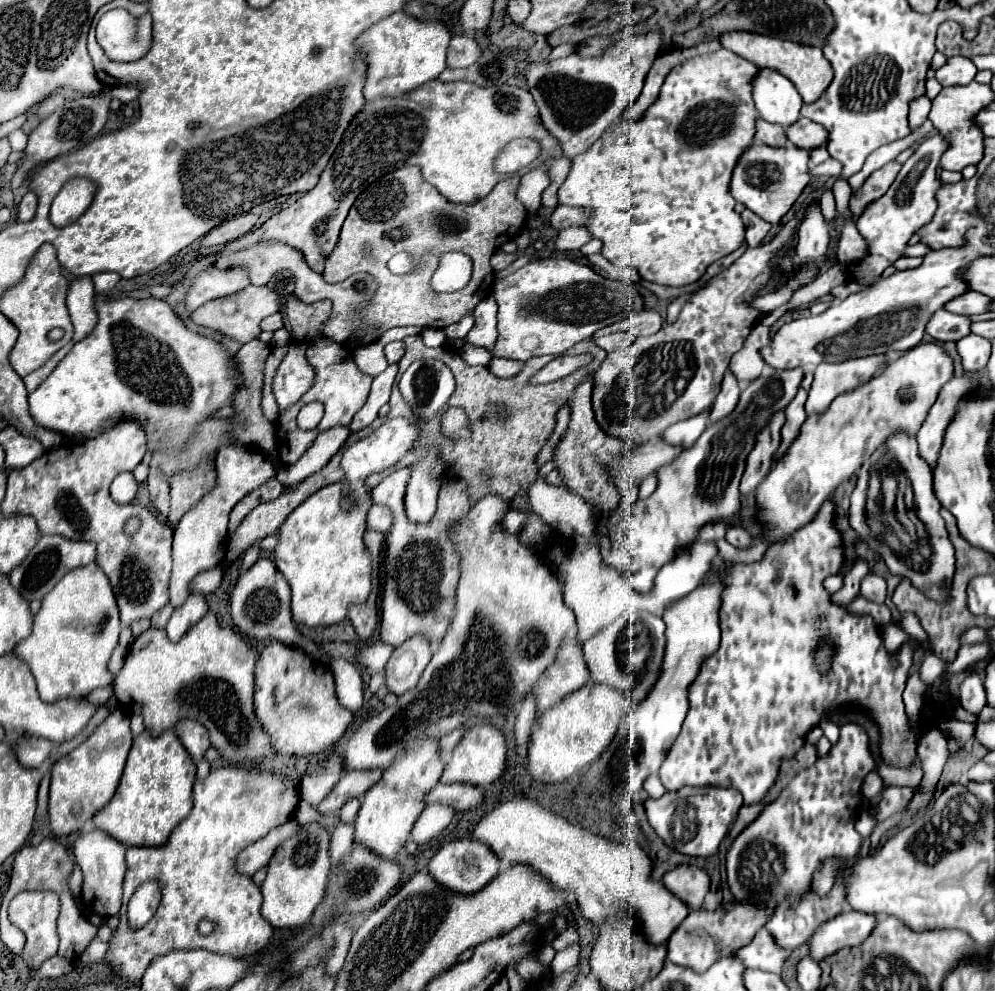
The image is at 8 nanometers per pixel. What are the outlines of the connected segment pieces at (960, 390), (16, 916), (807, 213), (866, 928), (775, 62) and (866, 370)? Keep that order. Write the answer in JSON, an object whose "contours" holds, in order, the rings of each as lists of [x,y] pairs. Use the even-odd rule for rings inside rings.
{"contours":[[[[952,378],[948,384],[942,386],[936,402],[932,404],[932,408],[918,432],[918,452],[930,466],[936,464],[938,450],[942,448],[944,430],[950,424],[958,402],[962,400],[962,396],[972,394],[974,388],[976,388],[976,384],[966,378]]],[[[20,892],[10,902],[8,916],[12,924],[16,924],[28,938],[22,960],[30,970],[38,970],[44,960],[52,958],[58,952],[58,932],[56,932],[58,910],[60,910],[60,902],[54,892]]],[[[812,200],[810,206],[804,210],[804,220],[798,230],[796,254],[804,266],[810,266],[810,262],[822,264],[826,246],[828,246],[828,224],[820,212],[820,202]]],[[[844,910],[840,912],[840,916],[834,916],[832,920],[816,928],[816,932],[810,936],[810,956],[814,960],[824,960],[826,956],[832,956],[846,946],[856,946],[872,932],[874,924],[876,918],[870,914]]],[[[726,32],[720,36],[720,44],[734,54],[746,58],[748,62],[760,66],[760,68],[774,68],[786,78],[792,80],[804,102],[814,102],[822,96],[822,92],[828,88],[832,82],[832,66],[824,58],[820,48],[812,48],[810,44],[792,44],[788,40],[764,36],[764,34],[754,34],[754,32]]],[[[868,356],[846,360],[840,364],[818,364],[814,372],[814,382],[808,392],[806,412],[820,414],[828,410],[828,404],[840,396],[840,392],[848,392],[858,384],[868,382],[874,374],[878,374],[888,364],[886,356]]]]}

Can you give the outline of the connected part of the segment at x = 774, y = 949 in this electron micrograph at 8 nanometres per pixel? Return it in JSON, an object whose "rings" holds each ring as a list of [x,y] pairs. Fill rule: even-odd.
{"rings":[[[766,928],[758,930],[756,936],[736,952],[736,958],[740,958],[746,968],[758,968],[774,974],[782,972],[782,966],[788,956],[790,952],[778,948]]]}

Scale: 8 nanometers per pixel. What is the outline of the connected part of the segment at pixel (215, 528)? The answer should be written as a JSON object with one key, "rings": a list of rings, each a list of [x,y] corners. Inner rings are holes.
{"rings":[[[224,446],[216,454],[218,480],[216,486],[207,493],[192,510],[188,510],[174,530],[172,544],[172,578],[170,578],[170,604],[178,608],[190,596],[190,582],[194,576],[208,568],[216,568],[226,556],[226,534],[228,534],[228,514],[230,510],[252,490],[260,488],[274,478],[274,466],[264,454],[254,454],[250,448]]]}

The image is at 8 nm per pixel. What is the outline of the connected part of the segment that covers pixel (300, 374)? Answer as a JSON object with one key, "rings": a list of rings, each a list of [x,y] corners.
{"rings":[[[292,342],[288,346],[284,360],[280,362],[280,366],[276,370],[276,376],[272,382],[272,392],[274,392],[274,398],[280,406],[280,410],[292,406],[312,386],[314,370],[308,366],[304,350],[306,350],[306,344]]]}

